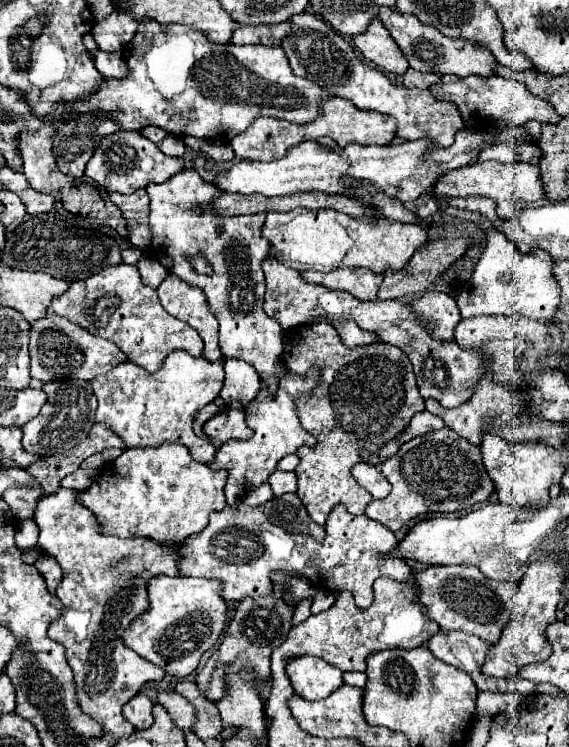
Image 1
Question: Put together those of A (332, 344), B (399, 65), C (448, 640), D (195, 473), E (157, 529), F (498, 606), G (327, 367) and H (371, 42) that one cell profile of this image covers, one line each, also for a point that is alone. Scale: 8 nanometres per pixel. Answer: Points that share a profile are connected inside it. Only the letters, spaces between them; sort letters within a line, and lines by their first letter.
A G
B H
C
D E
F

